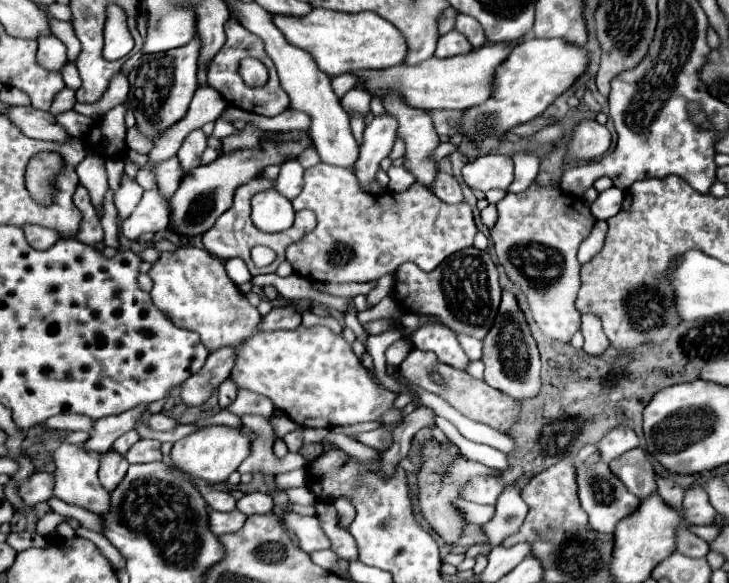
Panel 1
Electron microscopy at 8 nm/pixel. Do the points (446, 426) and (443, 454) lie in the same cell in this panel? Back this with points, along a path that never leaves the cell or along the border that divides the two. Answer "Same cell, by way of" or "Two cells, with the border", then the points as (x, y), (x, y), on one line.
Two cells, with the border (446, 440), (454, 442), (461, 449), (461, 452), (471, 460), (486, 464), (488, 467), (501, 469), (503, 472)

